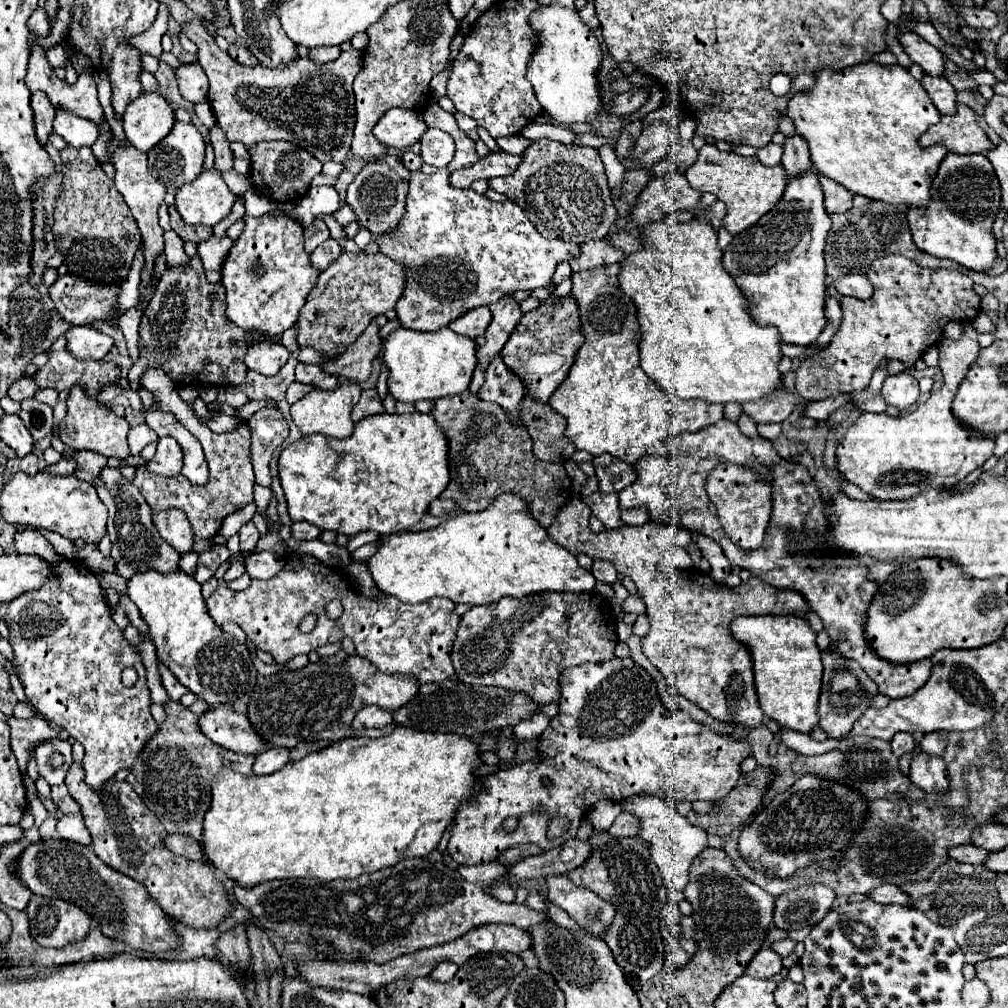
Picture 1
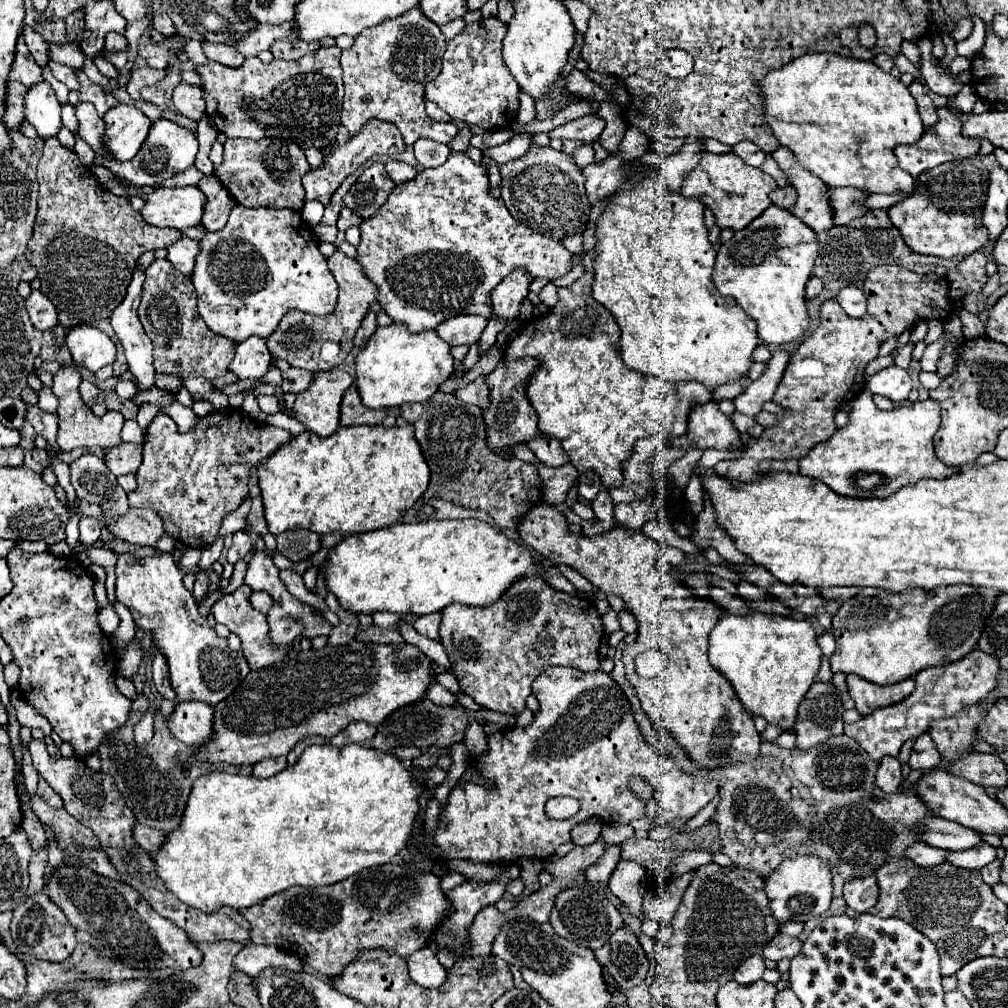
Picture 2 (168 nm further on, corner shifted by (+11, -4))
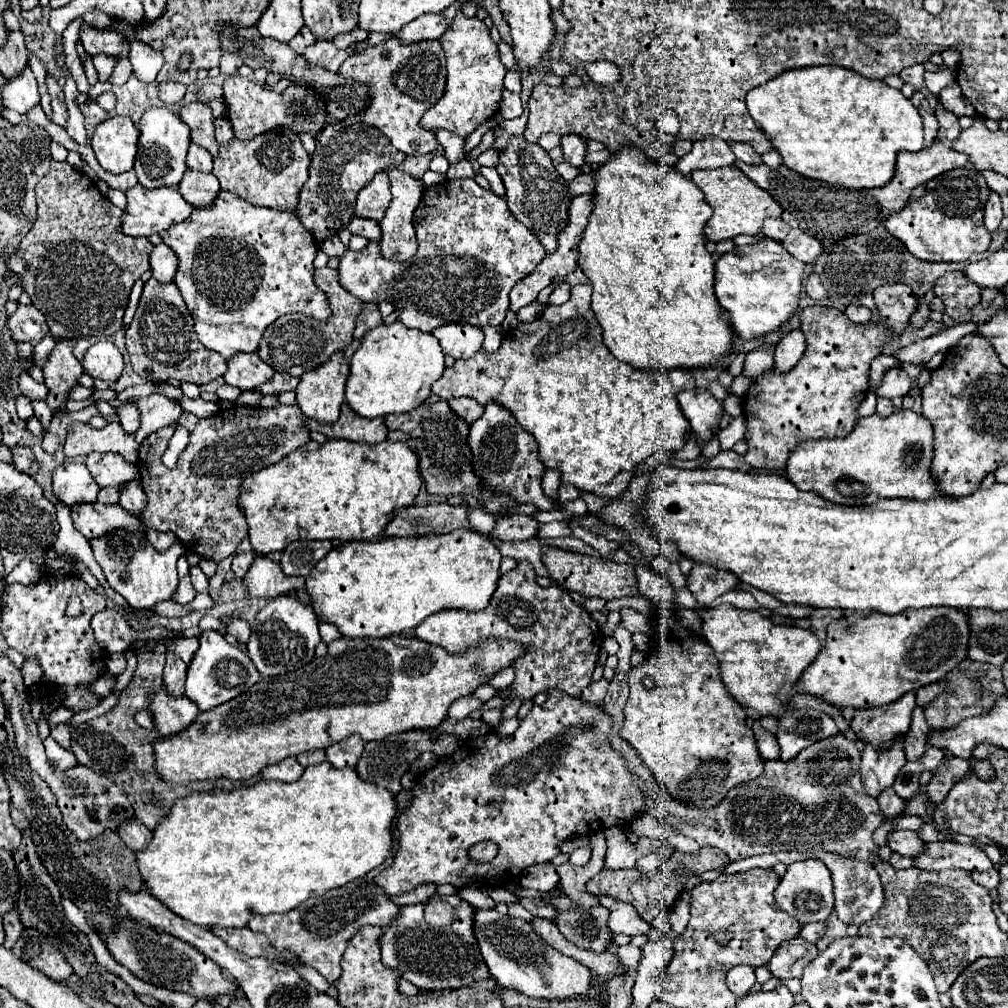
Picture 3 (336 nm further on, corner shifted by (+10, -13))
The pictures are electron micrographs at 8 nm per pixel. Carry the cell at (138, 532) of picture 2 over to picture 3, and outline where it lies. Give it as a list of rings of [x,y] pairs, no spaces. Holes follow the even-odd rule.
[[[82,502],[78,506],[70,506],[70,516],[76,530],[88,540],[102,536],[108,530],[114,530],[120,526],[130,530],[140,530],[138,520],[132,514],[126,514],[126,510],[118,504]]]

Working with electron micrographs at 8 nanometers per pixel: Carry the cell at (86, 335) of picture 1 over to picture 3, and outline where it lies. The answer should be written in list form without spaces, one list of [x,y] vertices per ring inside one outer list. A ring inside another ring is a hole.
[[[96,342],[86,350],[84,370],[92,378],[116,382],[122,376],[122,368],[124,368],[124,358],[112,342]]]

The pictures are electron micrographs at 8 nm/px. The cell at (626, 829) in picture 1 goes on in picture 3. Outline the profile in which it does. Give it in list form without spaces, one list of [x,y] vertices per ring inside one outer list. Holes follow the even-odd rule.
[[[608,896],[600,898],[600,904],[610,910],[610,930],[614,934],[622,932],[622,934],[634,936],[634,934],[648,934],[652,930],[652,926],[638,916],[634,906],[618,902],[618,900],[612,900]]]

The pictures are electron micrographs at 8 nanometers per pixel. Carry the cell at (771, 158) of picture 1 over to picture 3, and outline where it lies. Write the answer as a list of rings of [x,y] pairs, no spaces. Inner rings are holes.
[[[728,142],[730,150],[734,152],[734,156],[746,164],[762,164],[762,158],[758,152],[752,150],[750,144],[738,144],[738,142]]]

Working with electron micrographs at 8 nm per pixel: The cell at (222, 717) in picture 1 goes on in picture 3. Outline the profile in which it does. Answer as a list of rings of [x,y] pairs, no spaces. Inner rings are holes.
[[[158,686],[158,690],[148,694],[150,698],[150,712],[154,718],[154,726],[160,736],[172,736],[184,728],[188,728],[194,718],[198,716],[198,706],[188,700],[186,696],[170,696],[166,694],[164,686]]]

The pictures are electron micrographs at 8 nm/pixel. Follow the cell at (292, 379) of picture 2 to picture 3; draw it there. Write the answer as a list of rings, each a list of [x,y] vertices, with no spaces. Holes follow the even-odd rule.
[[[276,372],[268,384],[262,384],[258,388],[254,388],[256,392],[260,392],[262,396],[268,396],[268,394],[278,394],[278,392],[286,392],[286,390],[296,390],[300,378],[294,378],[290,374],[280,374]]]

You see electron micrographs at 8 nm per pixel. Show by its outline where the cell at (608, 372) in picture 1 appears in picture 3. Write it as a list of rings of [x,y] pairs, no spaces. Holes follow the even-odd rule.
[[[572,286],[570,300],[554,306],[548,304],[544,314],[534,322],[520,322],[518,328],[510,330],[498,352],[480,350],[474,358],[456,360],[454,366],[446,368],[442,378],[432,386],[432,394],[442,400],[468,396],[486,406],[488,400],[500,402],[518,424],[530,432],[538,444],[538,458],[546,468],[562,472],[562,482],[574,484],[578,490],[594,492],[602,498],[616,498],[622,494],[632,480],[632,472],[638,462],[646,460],[656,452],[682,450],[690,424],[686,422],[676,394],[680,390],[694,388],[690,370],[634,370],[632,366],[616,360],[604,346],[600,336],[600,324],[590,310],[592,286]]]

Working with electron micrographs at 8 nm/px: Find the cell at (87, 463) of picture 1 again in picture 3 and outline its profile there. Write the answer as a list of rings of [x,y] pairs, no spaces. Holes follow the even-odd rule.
[[[14,446],[14,448],[10,448],[10,450],[12,450],[12,462],[14,462],[14,466],[16,466],[20,472],[26,472],[26,470],[32,466],[32,462],[34,462],[32,450],[26,448],[26,446]]]

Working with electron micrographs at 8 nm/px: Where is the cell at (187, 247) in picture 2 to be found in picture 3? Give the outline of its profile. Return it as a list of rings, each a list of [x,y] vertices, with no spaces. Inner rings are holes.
[[[164,244],[154,246],[154,250],[150,254],[152,278],[156,278],[158,282],[172,282],[176,268],[178,268],[178,260],[176,260],[174,252]]]

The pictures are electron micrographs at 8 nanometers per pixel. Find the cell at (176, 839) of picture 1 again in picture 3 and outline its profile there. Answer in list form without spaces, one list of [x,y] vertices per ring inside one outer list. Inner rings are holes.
[[[130,818],[130,820],[122,822],[116,828],[116,832],[122,838],[122,842],[134,852],[144,850],[148,846],[148,842],[152,840],[152,832],[146,826],[142,826],[142,822],[138,822],[138,818]]]

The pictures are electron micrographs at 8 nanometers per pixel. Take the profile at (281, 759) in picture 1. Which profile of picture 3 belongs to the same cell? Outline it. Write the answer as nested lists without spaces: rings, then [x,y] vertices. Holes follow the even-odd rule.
[[[294,756],[284,758],[282,762],[276,762],[272,766],[266,766],[262,770],[262,778],[264,780],[280,780],[280,782],[294,782],[302,776],[304,768],[298,764],[298,760]]]

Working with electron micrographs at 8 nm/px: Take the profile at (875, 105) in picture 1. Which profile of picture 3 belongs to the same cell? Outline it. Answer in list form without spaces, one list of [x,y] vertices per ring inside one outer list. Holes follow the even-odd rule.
[[[840,66],[786,70],[750,90],[746,106],[786,166],[828,184],[884,186],[894,176],[898,152],[924,148],[922,118],[900,90]]]

